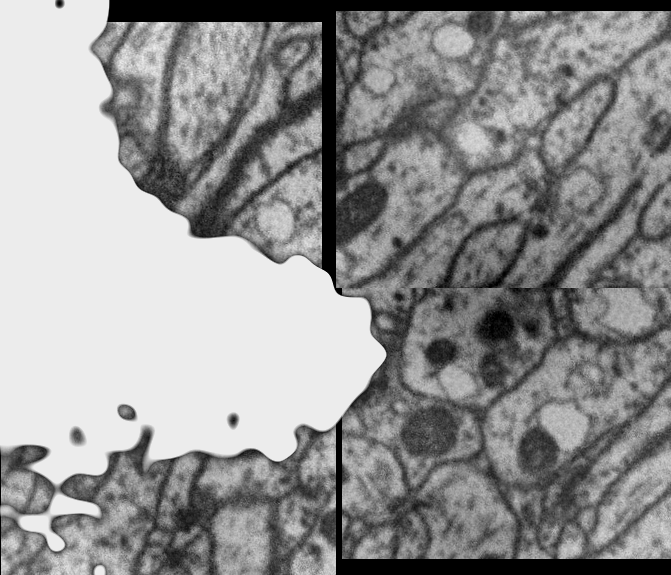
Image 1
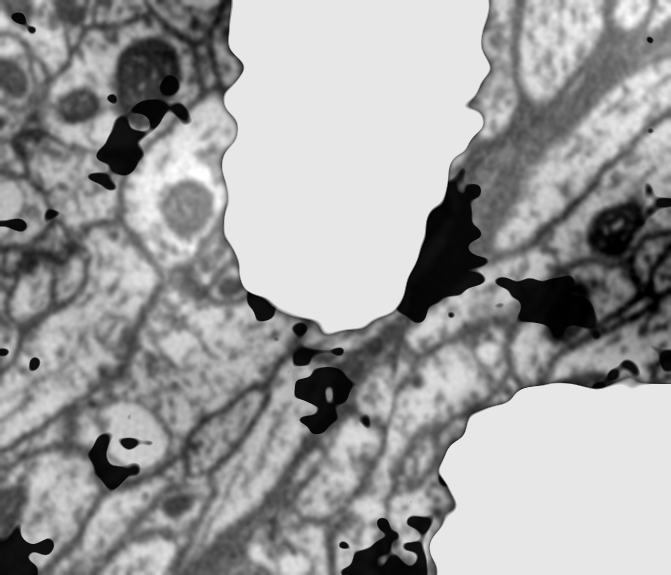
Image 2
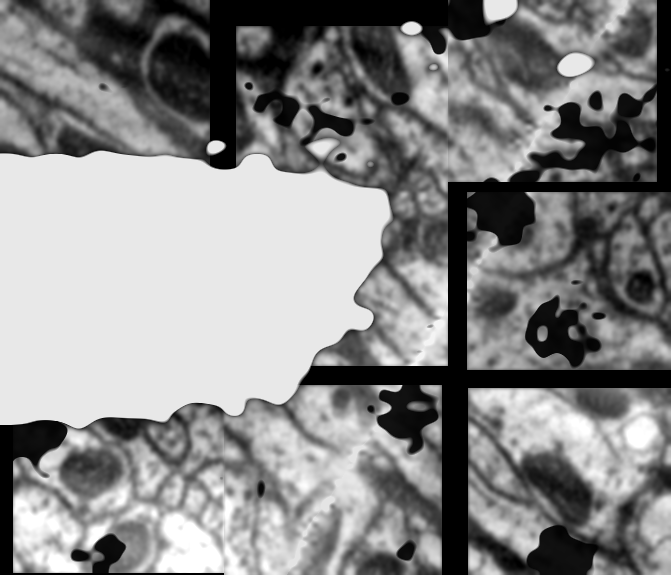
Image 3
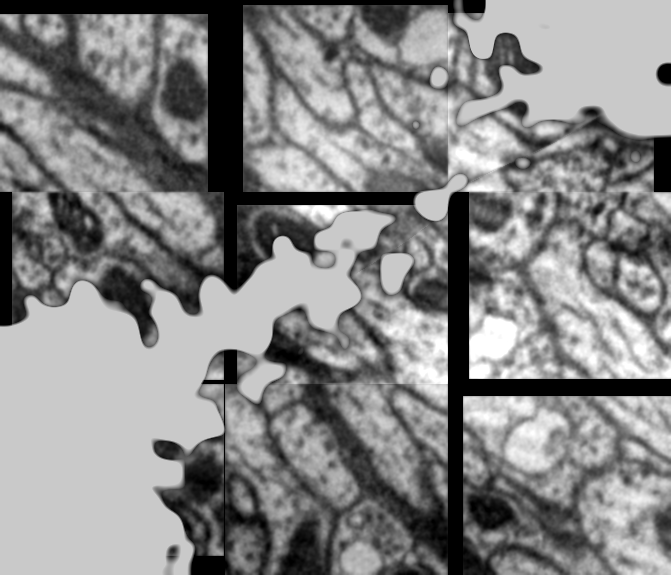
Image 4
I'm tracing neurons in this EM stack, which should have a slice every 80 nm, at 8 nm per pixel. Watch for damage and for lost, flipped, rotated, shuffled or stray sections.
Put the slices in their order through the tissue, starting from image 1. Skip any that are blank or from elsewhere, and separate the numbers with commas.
1, 2, 4, 3

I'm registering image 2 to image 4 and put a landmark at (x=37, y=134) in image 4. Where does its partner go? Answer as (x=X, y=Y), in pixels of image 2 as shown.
(x=635, y=114)

